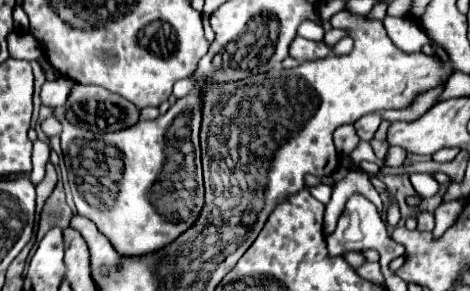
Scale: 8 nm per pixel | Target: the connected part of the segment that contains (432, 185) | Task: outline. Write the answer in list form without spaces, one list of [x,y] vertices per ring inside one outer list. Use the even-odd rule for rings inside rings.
[[[414,174],[412,186],[420,196],[434,196],[440,190],[440,184],[430,174]]]

